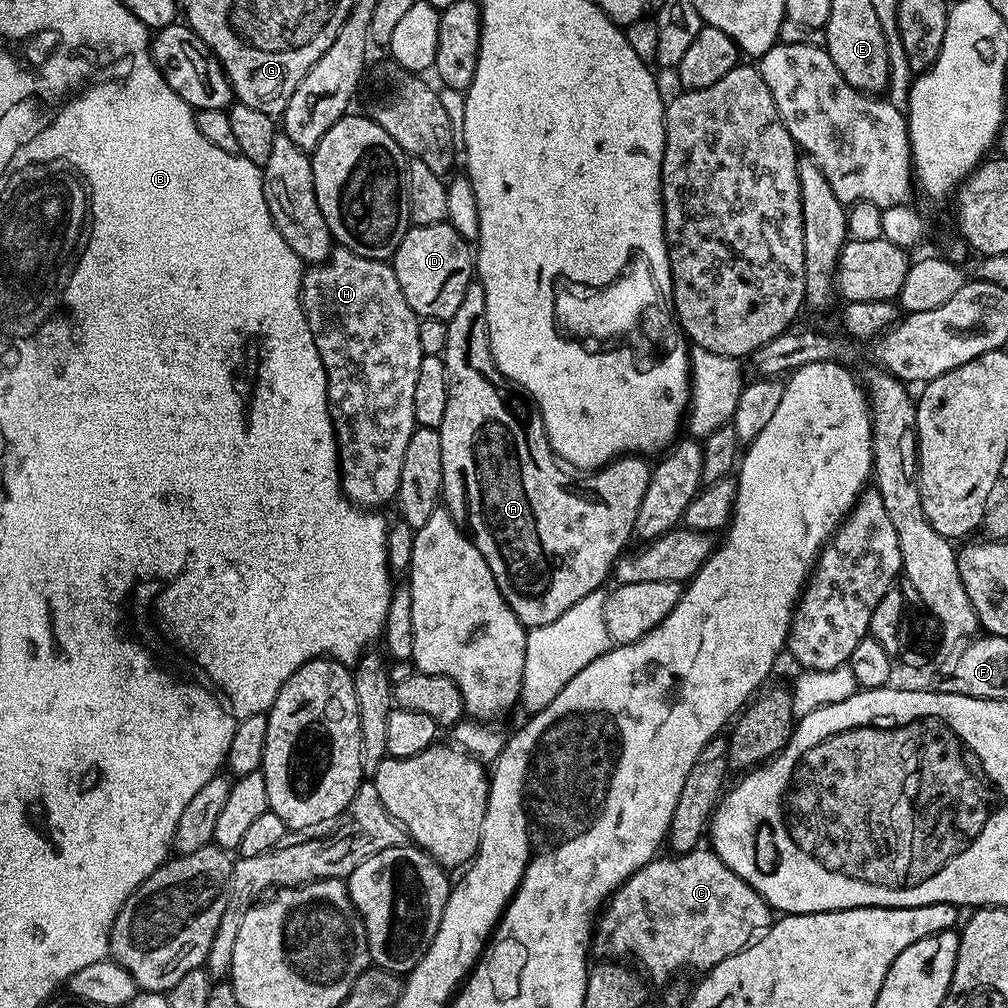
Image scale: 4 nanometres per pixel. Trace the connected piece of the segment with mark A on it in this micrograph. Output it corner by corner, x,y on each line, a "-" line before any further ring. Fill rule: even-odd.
479,282
466,286
466,295
462,297
462,303
458,305
458,310
446,323
448,326
446,346
442,355
448,379
448,397
446,398
446,414
442,414
442,422
438,429
442,442
442,486
444,487
442,504
457,522
464,522
464,519
468,519
466,528
472,541
478,546
482,558
486,558
486,566
490,566
490,574
494,574
502,598
512,607
516,617
524,623
525,629
531,630
538,626
546,626
550,622
554,622
566,610
570,610
570,606
574,606
574,602
582,602
582,598
586,598
586,594
603,589
605,587
604,579
607,576
609,579
613,575
616,559
629,547
628,539
630,541
633,539
634,518
638,518
638,506
642,506
642,497
646,494
646,486
650,486
653,465
647,464
644,461
647,459
640,454
618,456
603,468
591,473
592,484
576,482
576,492
572,492
572,482
564,477
563,470
565,471
565,469
548,441
548,435
540,417
540,409
532,403
531,396
525,394
512,381
504,377
502,370
498,370
498,366
494,362
486,326
486,294

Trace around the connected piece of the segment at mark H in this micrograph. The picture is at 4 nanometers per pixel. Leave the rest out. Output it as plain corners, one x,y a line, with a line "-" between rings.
333,247
332,255
321,264
313,264
304,273
304,285
300,291
300,301
306,314
306,322
310,326
310,334
314,334
314,346
318,346
318,354
322,358
322,366
326,370
326,386
328,387
328,409
332,415
332,425
336,431
336,447
340,461
340,487
345,496
353,504
365,510
380,510
383,504
391,505
396,498
402,474
402,458
406,458
406,442
410,442
418,425
414,418
414,385
418,383
418,366
425,356
418,342
418,326
420,320
414,309
406,302
402,294
402,286
398,286
398,278
394,274
391,263
382,260
362,258
362,254
354,254
349,248

